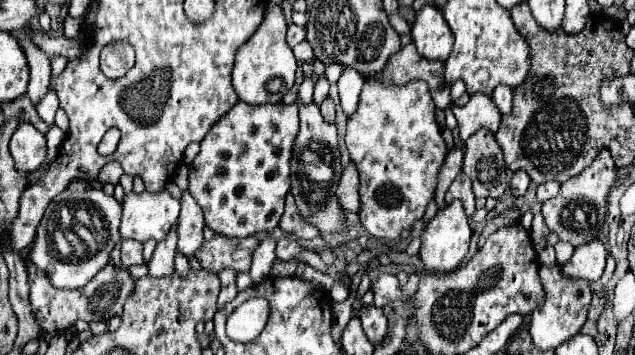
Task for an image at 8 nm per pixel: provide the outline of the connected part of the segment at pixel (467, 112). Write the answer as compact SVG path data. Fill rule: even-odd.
M472 94L470 102L466 106L462 106L462 108L452 106L452 112L454 112L456 120L458 120L460 140L462 140L463 144L478 128L488 128L488 130L494 130L494 132L498 130L500 110L484 94Z

